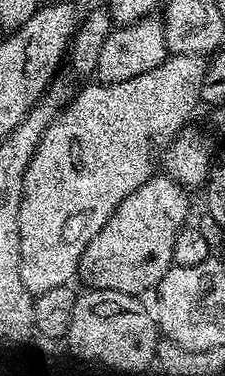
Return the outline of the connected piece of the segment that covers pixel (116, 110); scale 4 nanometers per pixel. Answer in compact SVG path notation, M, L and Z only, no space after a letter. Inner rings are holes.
M168 54L157 69L149 69L141 77L120 83L92 82L92 87L76 90L75 98L45 128L27 166L19 206L19 268L21 281L32 296L45 293L45 289L66 287L71 278L76 278L81 253L85 253L89 241L97 237L117 205L133 189L141 189L147 183L153 174L151 166L157 163L157 148L180 134L195 106L200 106L207 65L208 60L201 55Z

